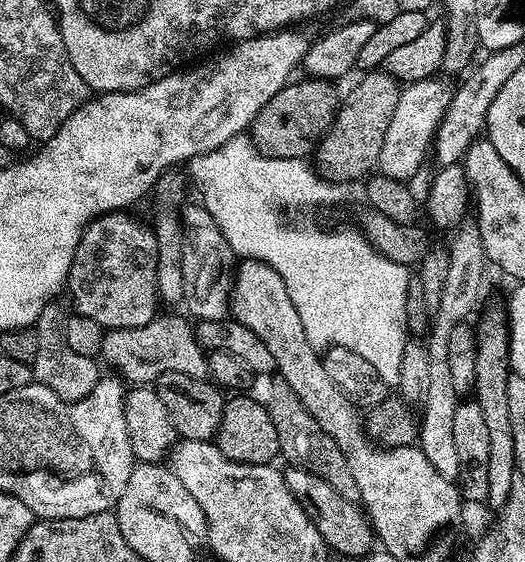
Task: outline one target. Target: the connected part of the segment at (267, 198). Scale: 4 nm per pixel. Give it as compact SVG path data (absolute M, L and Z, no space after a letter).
M238 135L232 140L222 145L218 149L214 149L210 153L201 154L194 157L188 164L190 170L190 178L200 194L199 203L205 208L213 218L213 222L220 228L221 234L229 244L233 253L242 260L255 259L257 262L268 264L269 267L276 269L281 279L288 288L288 296L292 296L292 304L296 304L296 312L300 312L300 324L304 324L304 332L308 336L308 340L315 349L325 350L331 346L340 346L352 350L355 354L359 354L361 358L370 362L371 366L376 368L378 375L383 378L388 386L397 385L400 376L400 362L402 362L402 352L408 339L408 331L406 329L407 317L405 313L405 301L407 299L408 284L411 275L409 269L400 264L396 264L392 260L388 260L379 250L361 234L361 231L351 227L334 230L332 232L324 232L314 221L310 210L313 210L318 200L324 200L328 207L336 206L344 196L343 185L341 183L331 182L321 176L315 169L305 160L300 158L282 158L264 156L247 135Z

